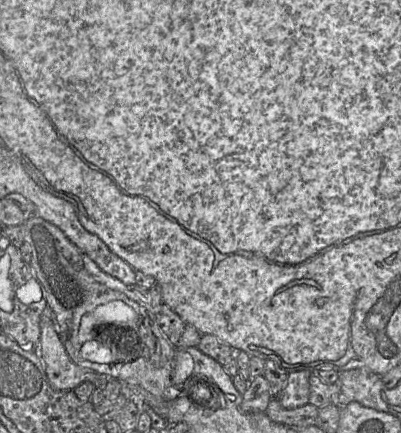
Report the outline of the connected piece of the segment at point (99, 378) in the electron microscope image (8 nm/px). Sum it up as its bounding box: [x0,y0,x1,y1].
[38,310,109,390]

